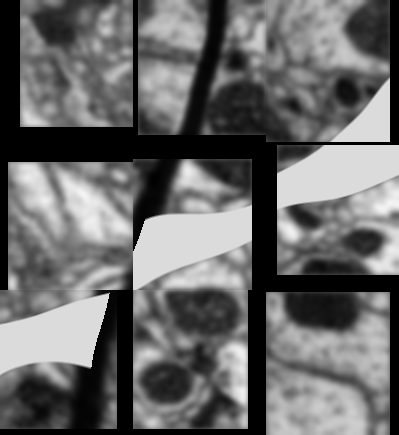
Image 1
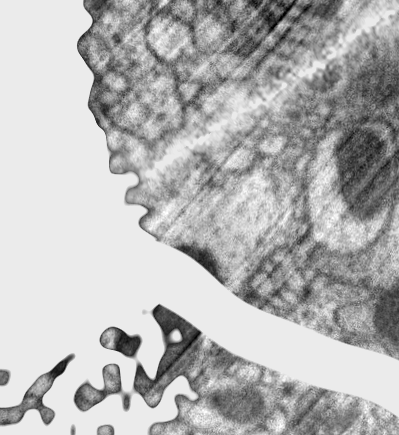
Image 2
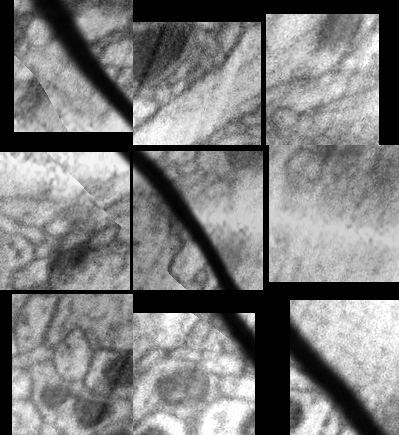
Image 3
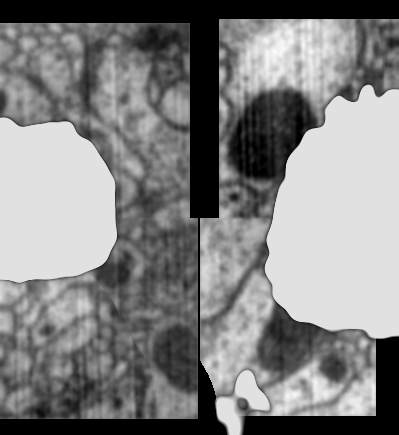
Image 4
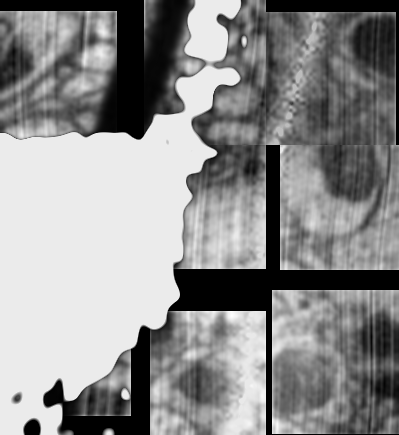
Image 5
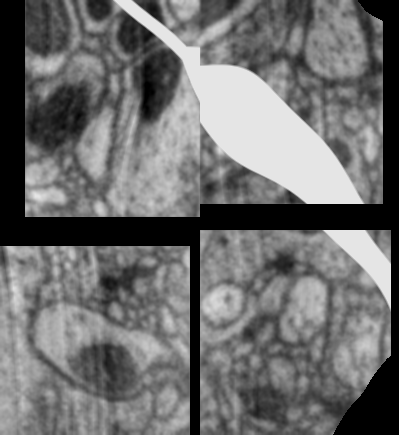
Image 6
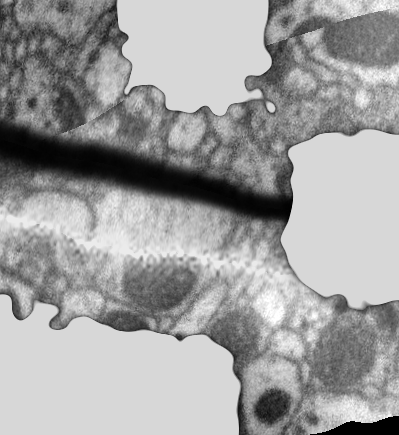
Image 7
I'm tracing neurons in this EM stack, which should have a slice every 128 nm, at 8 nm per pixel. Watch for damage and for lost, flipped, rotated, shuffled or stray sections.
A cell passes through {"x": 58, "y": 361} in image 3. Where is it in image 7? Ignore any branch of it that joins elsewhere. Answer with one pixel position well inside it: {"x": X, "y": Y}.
{"x": 78, "y": 311}

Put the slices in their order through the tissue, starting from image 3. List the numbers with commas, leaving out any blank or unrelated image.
3, 6, 7, 5, 2, 4, 1

